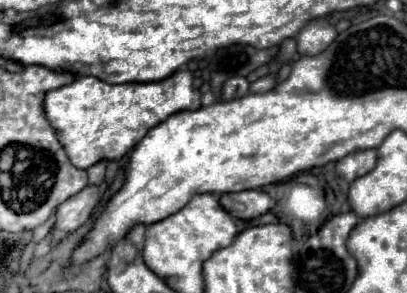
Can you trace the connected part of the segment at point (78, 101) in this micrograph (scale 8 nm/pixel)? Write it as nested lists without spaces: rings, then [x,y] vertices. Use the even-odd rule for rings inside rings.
[[[178,70],[170,78],[146,84],[108,84],[94,76],[78,76],[72,84],[50,90],[44,110],[50,126],[62,142],[70,162],[88,170],[100,160],[122,160],[156,124],[182,110],[198,110],[202,94],[192,84],[190,70]]]

